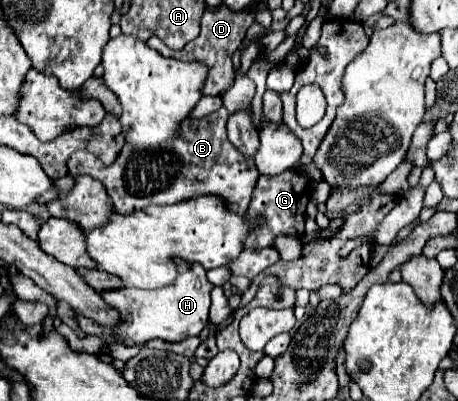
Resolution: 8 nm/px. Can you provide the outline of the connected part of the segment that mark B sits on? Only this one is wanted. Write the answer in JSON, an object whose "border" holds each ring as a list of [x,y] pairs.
{"border":[[[221,107],[201,119],[183,121],[183,137],[159,147],[133,149],[125,145],[113,165],[103,165],[93,153],[77,151],[69,157],[69,175],[99,179],[113,199],[117,213],[135,213],[149,205],[179,203],[199,195],[221,195],[235,213],[245,213],[259,171],[251,157],[243,157],[227,137],[227,109]]]}

